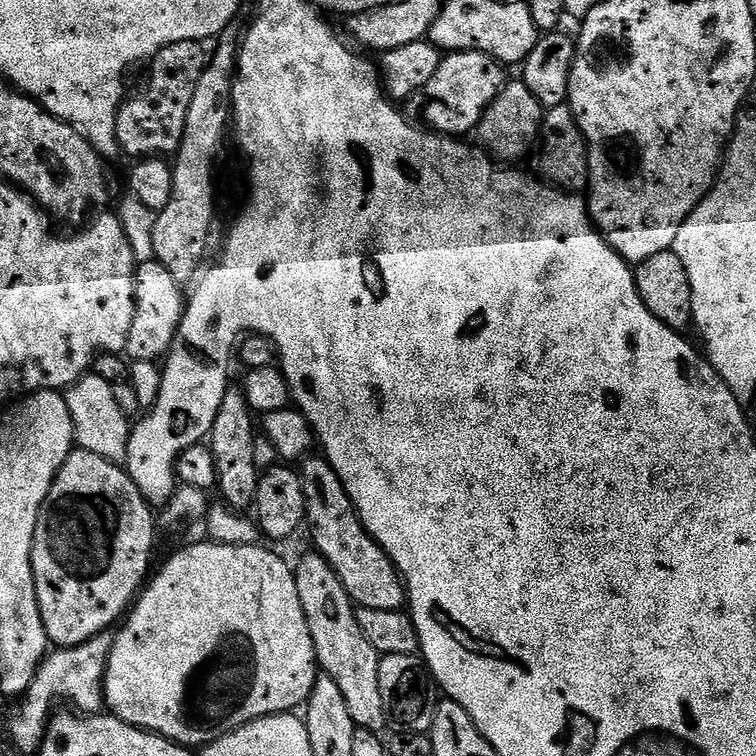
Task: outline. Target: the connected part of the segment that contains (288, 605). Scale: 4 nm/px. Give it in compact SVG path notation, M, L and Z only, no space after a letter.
M215 542L207 543L180 548L160 569L159 567L155 569L154 575L147 581L146 587L131 605L126 619L119 625L120 633L118 631L115 633L104 675L104 703L111 715L117 716L122 722L133 724L135 728L142 728L145 732L155 732L158 736L175 740L177 744L183 744L184 747L193 750L203 749L236 728L250 723L251 720L291 713L299 704L301 707L307 701L318 675L316 651L314 642L310 638L310 626L306 622L306 614L298 598L296 573L290 564L260 544L230 546Z

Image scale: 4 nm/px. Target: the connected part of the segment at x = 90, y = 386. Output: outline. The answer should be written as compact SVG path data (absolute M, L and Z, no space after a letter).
M85 374L77 384L67 389L66 399L75 443L90 450L90 454L98 454L98 458L106 458L123 465L128 458L130 418L124 413L122 406L118 406L112 386L111 380L95 374Z

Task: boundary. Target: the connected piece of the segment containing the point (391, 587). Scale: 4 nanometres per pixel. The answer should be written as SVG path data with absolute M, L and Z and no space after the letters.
M323 458L312 459L305 459L299 469L302 490L306 494L306 528L307 531L312 531L311 547L319 552L322 558L326 558L326 562L332 567L334 574L338 574L342 586L346 586L346 594L352 596L353 604L370 610L401 611L406 604L403 576L386 554L386 550L365 530L364 523L356 513L356 507L350 502L350 494L346 494L338 474L334 474L328 461Z

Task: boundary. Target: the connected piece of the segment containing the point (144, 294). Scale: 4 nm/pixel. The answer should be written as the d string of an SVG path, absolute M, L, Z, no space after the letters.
M150 259L136 266L136 314L134 316L134 326L130 328L130 338L126 349L126 356L129 361L150 360L153 362L159 361L161 357L167 353L172 347L175 340L178 339L180 323L184 318L186 309L186 292L182 289L181 281L174 278L174 274L162 266L162 262L158 259Z

